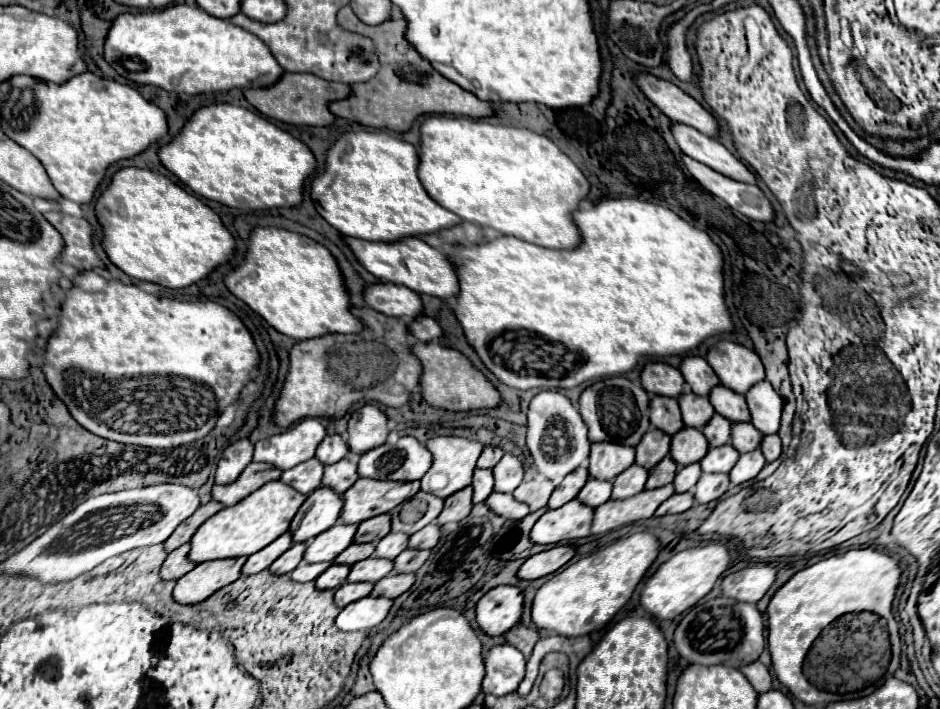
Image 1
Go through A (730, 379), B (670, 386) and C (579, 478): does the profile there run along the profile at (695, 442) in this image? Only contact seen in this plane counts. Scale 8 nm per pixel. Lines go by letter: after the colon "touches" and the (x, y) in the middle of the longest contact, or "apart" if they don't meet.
A: apart
B: apart
C: apart

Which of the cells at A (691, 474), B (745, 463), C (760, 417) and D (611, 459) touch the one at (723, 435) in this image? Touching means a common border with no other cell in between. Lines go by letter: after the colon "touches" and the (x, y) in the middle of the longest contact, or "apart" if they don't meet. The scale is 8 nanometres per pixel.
A: apart
B: apart
C: apart
D: apart

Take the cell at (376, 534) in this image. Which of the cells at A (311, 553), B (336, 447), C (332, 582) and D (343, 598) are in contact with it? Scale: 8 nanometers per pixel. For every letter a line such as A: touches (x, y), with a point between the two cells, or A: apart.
A: touches (354, 534)
B: apart
C: apart
D: apart

